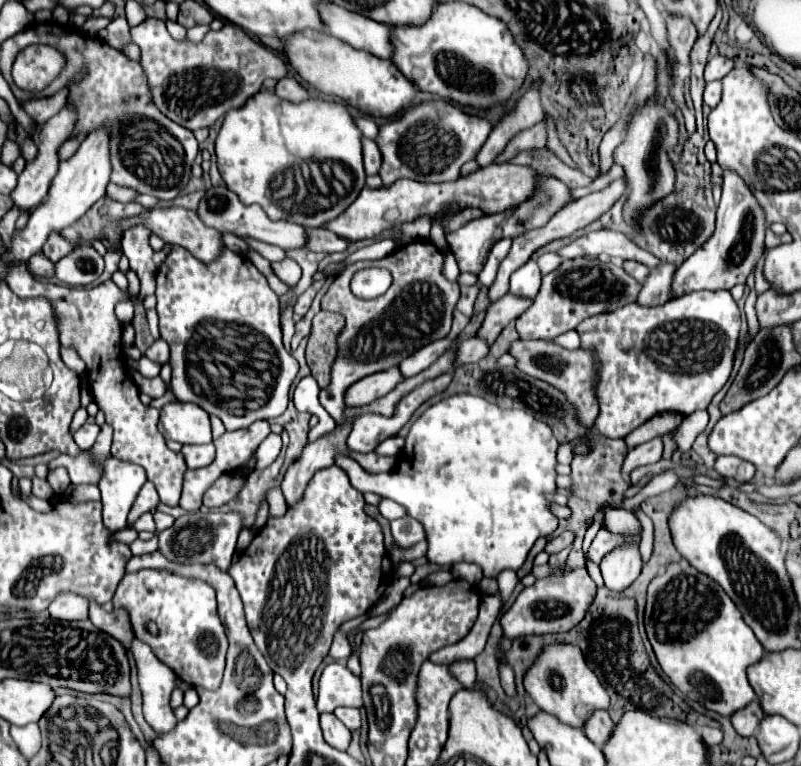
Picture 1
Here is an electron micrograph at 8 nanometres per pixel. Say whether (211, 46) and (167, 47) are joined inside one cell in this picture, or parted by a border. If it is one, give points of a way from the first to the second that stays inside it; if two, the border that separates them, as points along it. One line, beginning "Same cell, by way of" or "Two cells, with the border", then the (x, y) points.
Same cell, by way of (189, 47)

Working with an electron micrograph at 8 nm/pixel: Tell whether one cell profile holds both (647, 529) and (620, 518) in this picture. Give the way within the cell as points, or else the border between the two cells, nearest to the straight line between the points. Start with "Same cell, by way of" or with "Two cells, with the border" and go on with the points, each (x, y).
Two cells, with the border (635, 513), (636, 517), (640, 520), (640, 524), (642, 526), (641, 537), (639, 538), (639, 540), (637, 540), (637, 542)

